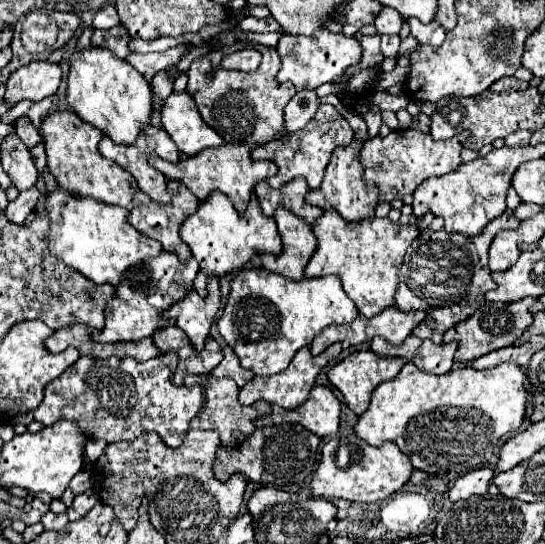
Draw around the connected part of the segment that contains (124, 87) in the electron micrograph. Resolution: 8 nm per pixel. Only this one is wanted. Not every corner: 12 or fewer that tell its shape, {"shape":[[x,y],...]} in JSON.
{"shape":[[103,47],[73,49],[67,101],[117,143],[151,119],[151,85]]}

